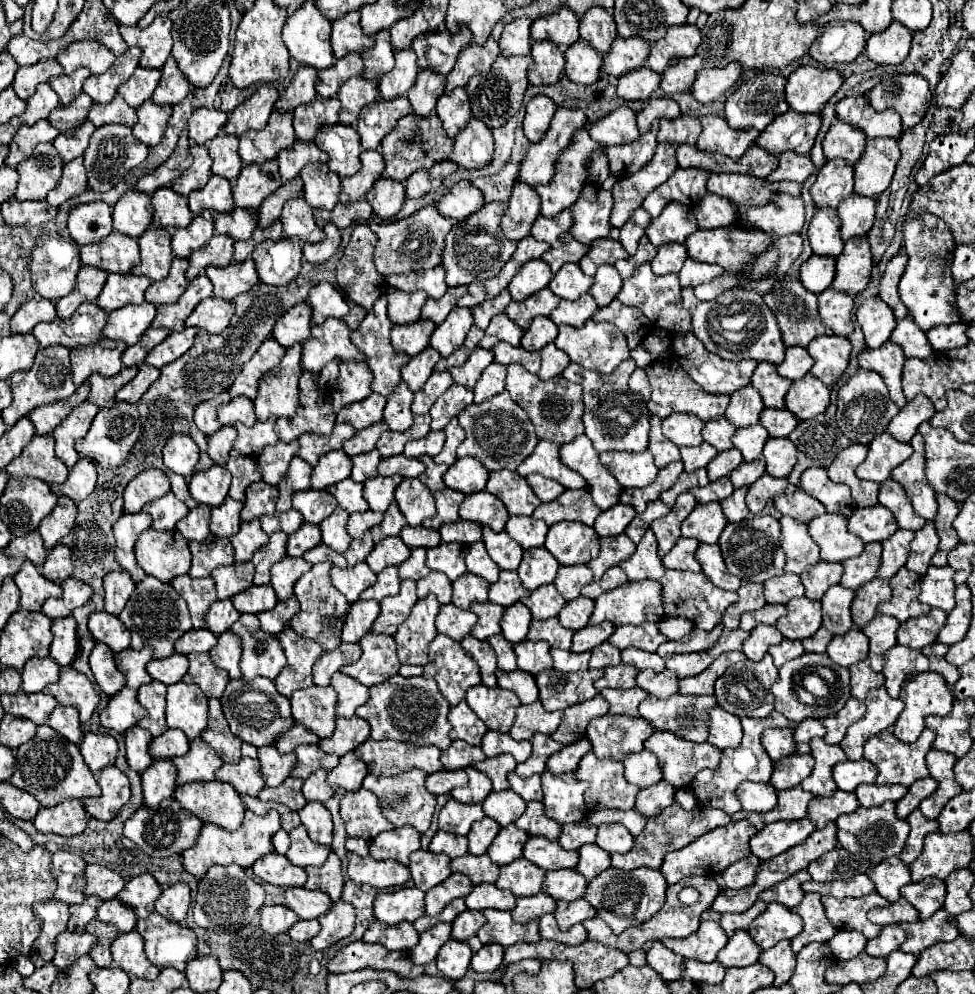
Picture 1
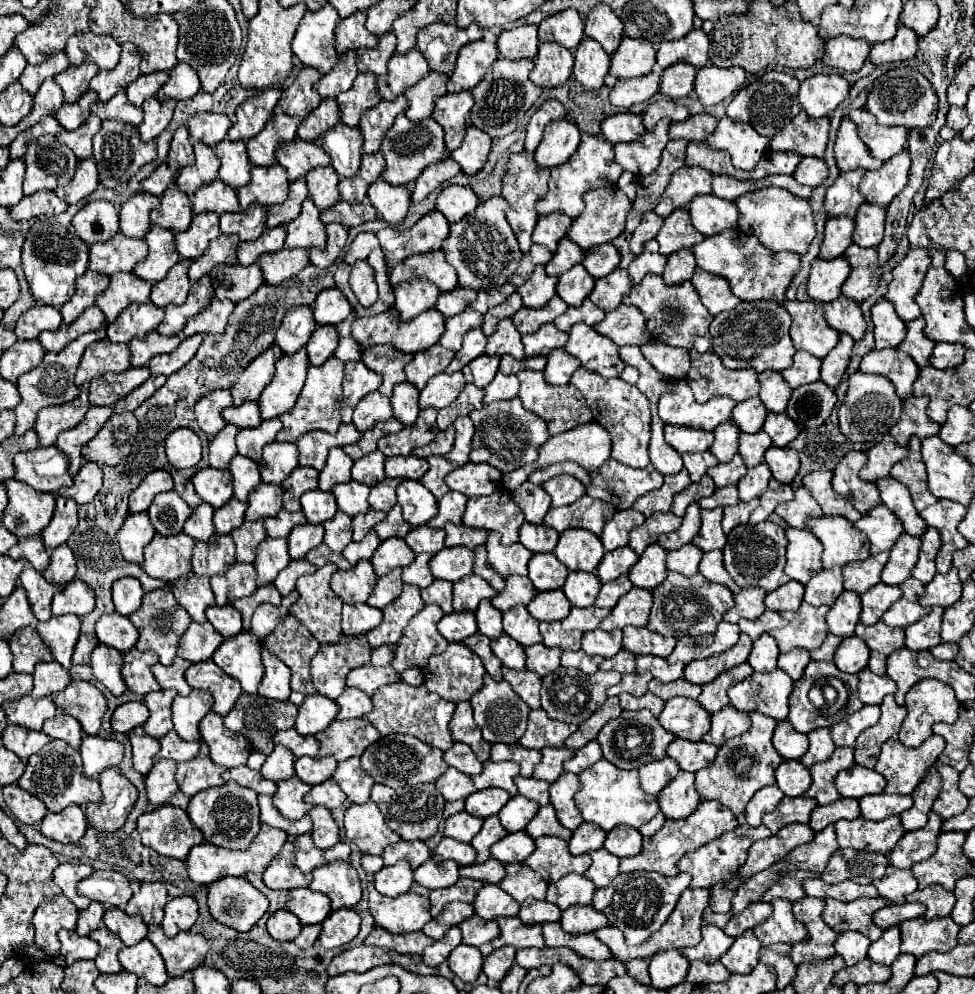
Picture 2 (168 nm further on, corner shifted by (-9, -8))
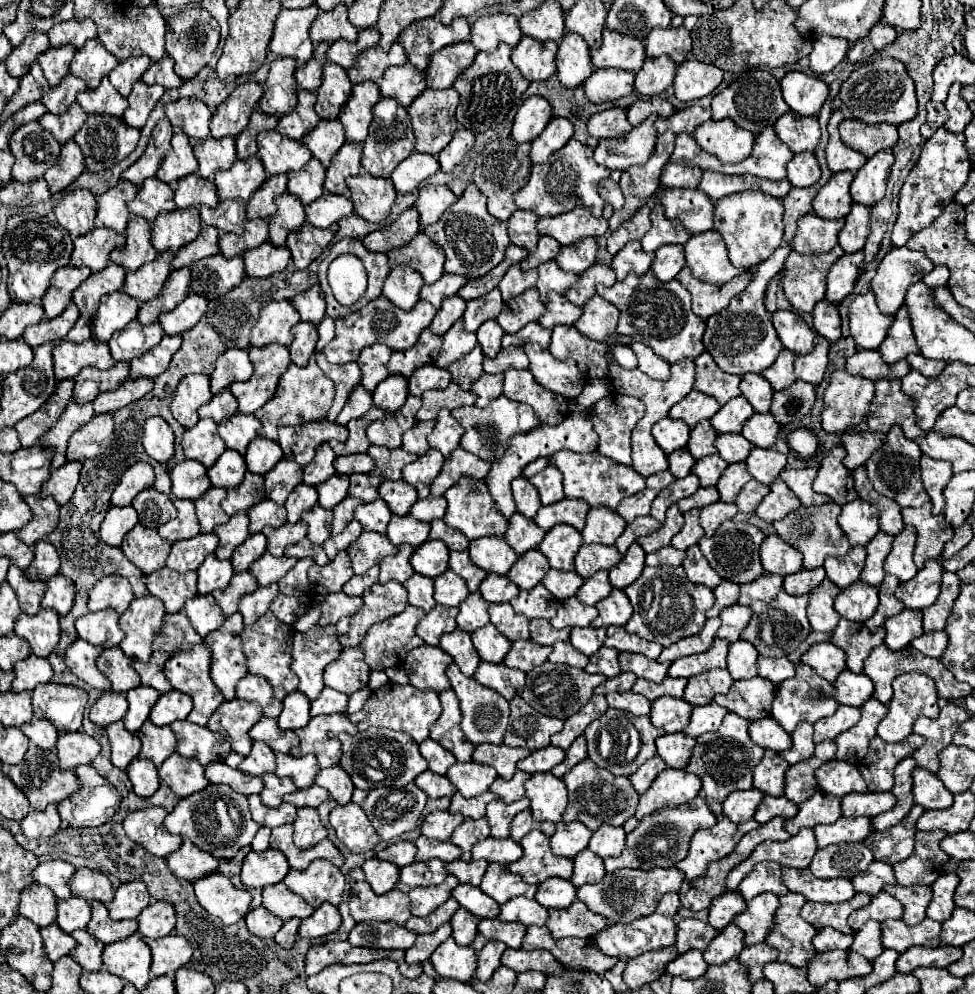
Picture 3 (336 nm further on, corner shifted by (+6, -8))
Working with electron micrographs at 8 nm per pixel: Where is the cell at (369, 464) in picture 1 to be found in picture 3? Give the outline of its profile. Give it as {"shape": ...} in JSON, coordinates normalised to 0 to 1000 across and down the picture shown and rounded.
{"shape":[[[377,456],[369,458],[349,458],[343,462],[343,472],[349,478],[361,478],[361,476],[379,476],[384,470],[384,462]]]}

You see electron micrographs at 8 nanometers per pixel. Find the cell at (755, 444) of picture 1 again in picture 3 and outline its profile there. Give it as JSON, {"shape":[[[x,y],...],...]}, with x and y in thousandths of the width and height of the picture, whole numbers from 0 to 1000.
{"shape":[[[741,436],[734,440],[732,448],[734,448],[738,460],[747,466],[765,464],[765,460],[769,458],[769,452],[771,452],[771,446],[761,436]]]}

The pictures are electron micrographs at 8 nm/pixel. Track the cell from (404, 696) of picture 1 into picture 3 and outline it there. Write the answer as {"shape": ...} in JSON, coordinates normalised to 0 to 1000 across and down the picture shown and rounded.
{"shape":[[[398,687],[396,693],[382,697],[382,701],[373,709],[373,713],[357,719],[357,723],[369,735],[375,735],[379,729],[398,731],[398,733],[404,733],[404,735],[418,737],[429,747],[439,741],[441,729],[447,725],[447,721],[451,721],[451,705],[449,705],[447,695],[443,695],[443,693],[433,695],[433,693],[427,693],[423,689],[404,689],[404,687]]]}

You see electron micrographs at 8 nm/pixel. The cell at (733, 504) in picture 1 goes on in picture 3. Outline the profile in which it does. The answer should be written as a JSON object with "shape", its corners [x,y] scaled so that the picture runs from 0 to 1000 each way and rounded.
{"shape":[[[734,504],[734,506],[718,512],[718,528],[720,528],[724,540],[730,540],[734,536],[734,532],[738,530],[738,526],[745,522],[751,522],[753,518],[755,518],[755,508],[743,506],[743,504]]]}

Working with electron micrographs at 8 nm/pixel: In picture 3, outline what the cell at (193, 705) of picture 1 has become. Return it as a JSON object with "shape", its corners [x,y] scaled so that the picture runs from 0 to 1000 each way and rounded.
{"shape":[[[176,693],[162,701],[160,709],[154,715],[154,725],[162,731],[176,729],[183,723],[191,723],[195,715],[197,715],[197,703],[191,697]]]}

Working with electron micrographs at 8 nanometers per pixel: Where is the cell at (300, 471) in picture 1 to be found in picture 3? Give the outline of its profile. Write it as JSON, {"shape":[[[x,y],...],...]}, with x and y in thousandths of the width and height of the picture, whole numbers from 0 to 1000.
{"shape":[[[289,462],[273,476],[273,500],[291,508],[293,500],[304,488],[310,486],[310,470],[304,464]]]}

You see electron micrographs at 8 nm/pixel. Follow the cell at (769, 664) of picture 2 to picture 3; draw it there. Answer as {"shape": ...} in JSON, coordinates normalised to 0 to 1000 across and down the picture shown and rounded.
{"shape":[[[759,643],[749,649],[747,655],[747,675],[753,685],[757,683],[769,683],[775,681],[777,675],[777,655],[773,653],[771,647]]]}

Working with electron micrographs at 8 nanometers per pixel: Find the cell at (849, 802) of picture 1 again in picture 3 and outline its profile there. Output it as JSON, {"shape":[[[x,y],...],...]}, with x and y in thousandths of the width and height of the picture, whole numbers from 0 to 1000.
{"shape":[[[837,796],[829,806],[818,810],[816,822],[804,826],[804,834],[816,840],[823,832],[837,832],[843,828],[855,828],[862,822],[862,804],[849,798]]]}

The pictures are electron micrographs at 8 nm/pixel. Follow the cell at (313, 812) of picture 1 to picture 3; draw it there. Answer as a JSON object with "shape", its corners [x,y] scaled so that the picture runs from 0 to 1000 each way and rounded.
{"shape":[[[308,812],[306,822],[302,826],[302,850],[308,854],[316,854],[330,844],[334,844],[334,832],[328,828],[322,812]]]}

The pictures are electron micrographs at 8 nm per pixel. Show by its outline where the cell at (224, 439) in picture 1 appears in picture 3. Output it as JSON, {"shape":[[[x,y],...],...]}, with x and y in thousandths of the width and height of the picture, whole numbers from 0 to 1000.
{"shape":[[[205,422],[199,430],[191,432],[187,452],[193,462],[201,462],[207,468],[215,470],[222,460],[232,454],[232,448],[224,438],[222,426],[217,422]]]}

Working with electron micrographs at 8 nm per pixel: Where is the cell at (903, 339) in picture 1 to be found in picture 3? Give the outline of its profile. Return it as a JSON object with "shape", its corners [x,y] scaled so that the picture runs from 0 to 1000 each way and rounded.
{"shape":[[[925,307],[917,319],[919,321],[917,321],[915,329],[911,331],[911,337],[909,337],[907,345],[901,351],[909,365],[929,361],[933,355],[944,355],[944,351],[942,351],[942,347],[937,343],[933,319],[931,319],[931,309]]]}

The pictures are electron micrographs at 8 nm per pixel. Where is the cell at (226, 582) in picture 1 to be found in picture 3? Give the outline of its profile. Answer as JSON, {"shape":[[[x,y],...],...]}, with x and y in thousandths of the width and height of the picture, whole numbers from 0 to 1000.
{"shape":[[[213,558],[203,570],[203,597],[211,599],[219,593],[232,593],[240,574],[236,564],[226,564],[222,558]]]}

